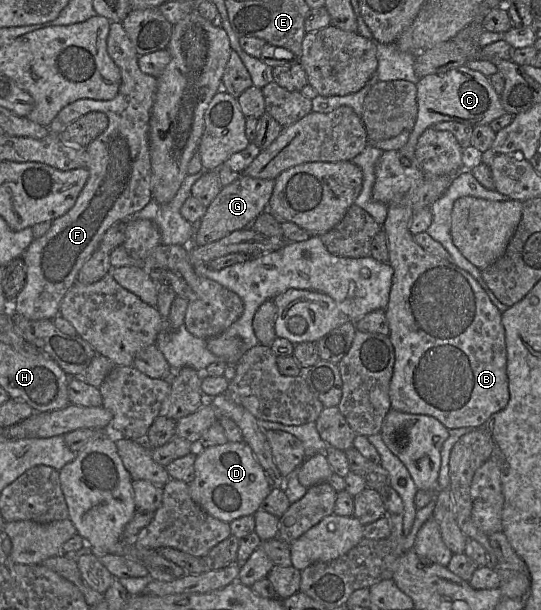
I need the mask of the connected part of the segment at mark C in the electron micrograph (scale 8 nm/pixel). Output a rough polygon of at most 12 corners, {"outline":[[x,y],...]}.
{"outline":[[465,65],[416,84],[418,112],[399,152],[442,121],[489,125],[506,113],[489,79]]}

